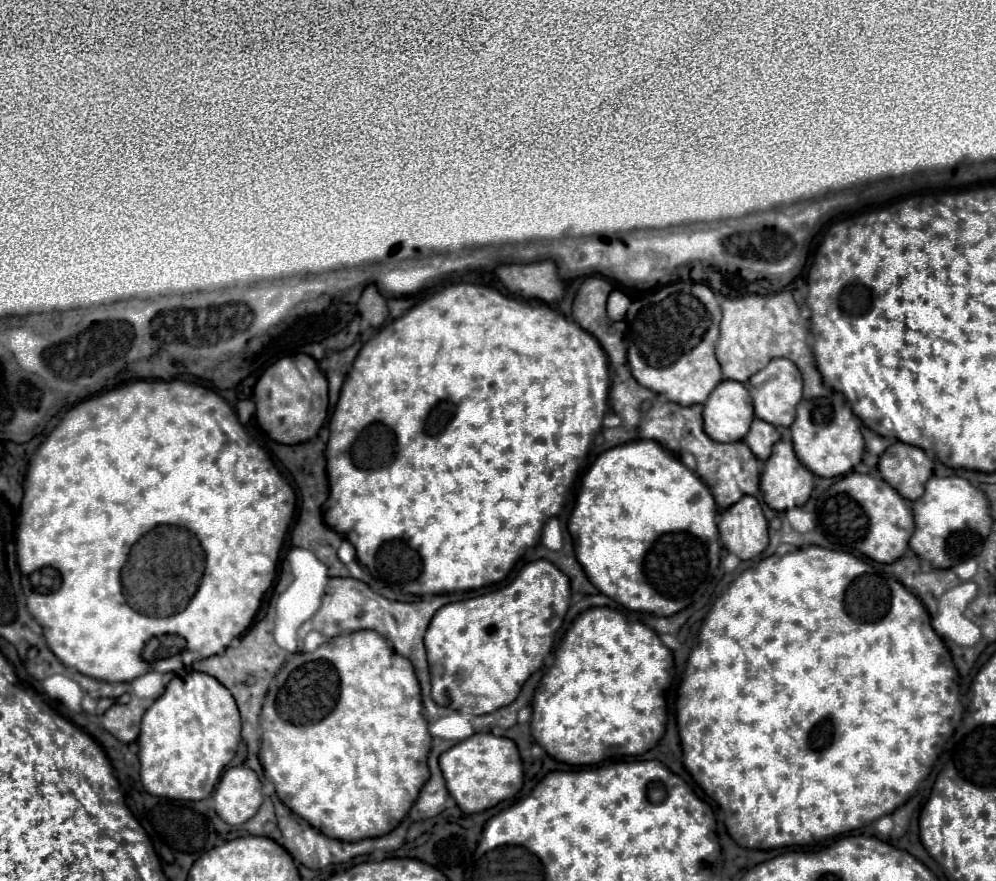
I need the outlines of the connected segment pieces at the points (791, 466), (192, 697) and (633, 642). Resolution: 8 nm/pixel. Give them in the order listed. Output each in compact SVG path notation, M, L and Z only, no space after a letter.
M779 441L773 447L773 455L765 461L765 471L761 475L761 491L765 503L775 511L787 511L807 503L813 491L813 473L797 459L793 445L789 441Z
M193 671L187 679L173 677L163 695L145 711L139 735L139 763L141 763L141 783L151 795L161 795L169 799L201 801L211 795L227 763L233 759L237 745L241 741L241 717L237 703L229 689L225 689L215 677L207 673Z
M591 607L587 611L583 611L573 623L571 631L566 633L561 644L555 652L555 663L551 665L551 673L549 683L545 683L541 689L535 691L532 701L532 719L531 733L535 737L535 741L557 761L561 763L569 763L569 765L597 765L601 763L605 757L625 757L625 755L641 755L647 753L649 749L653 749L657 745L657 741L663 737L668 724L666 711L666 697L663 691L667 691L672 683L673 655L671 651L661 643L659 635L655 631L651 631L649 627L639 621L632 622L619 611L609 609L609 607Z

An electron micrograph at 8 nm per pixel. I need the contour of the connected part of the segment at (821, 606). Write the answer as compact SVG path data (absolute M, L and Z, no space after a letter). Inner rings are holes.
M817 545L811 547L803 547L791 553L785 553L785 579L781 579L781 555L775 553L771 557L761 559L755 567L743 571L731 585L729 589L715 601L715 605L711 607L709 615L705 617L701 631L699 631L699 645L691 651L689 659L687 659L687 667L685 667L685 677L683 677L683 685L681 685L681 695L677 701L677 727L679 727L679 737L681 737L681 747L683 747L683 763L687 767L687 771L693 775L693 779L697 781L697 785L711 797L715 799L721 809L725 811L725 827L729 831L729 835L745 849L761 849L761 851L769 851L772 849L779 849L779 847L791 847L791 845L807 845L807 843L815 843L815 841L825 841L825 839L835 838L844 835L853 829L859 829L861 823L871 823L875 819L879 819L881 815L889 815L893 813L899 805L903 805L915 791L917 783L921 779L925 779L931 771L931 765L934 764L940 754L937 743L948 743L949 738L953 734L954 715L960 715L962 718L962 706L958 696L958 670L953 664L950 652L945 649L945 645L941 643L939 635L931 629L930 620L932 616L928 611L925 611L923 603L919 601L919 597L915 597L911 591L907 591L899 581L885 577L881 573L875 571L873 565L865 563L865 561L855 557L850 553L844 551L836 551L830 549L823 549ZM755 673L761 673L761 681L757 681Z

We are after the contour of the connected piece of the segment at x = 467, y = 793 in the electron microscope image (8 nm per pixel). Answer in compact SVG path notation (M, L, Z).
M475 733L469 739L453 745L439 757L447 791L457 801L463 813L479 813L511 799L523 785L523 765L515 741L495 737L492 733Z

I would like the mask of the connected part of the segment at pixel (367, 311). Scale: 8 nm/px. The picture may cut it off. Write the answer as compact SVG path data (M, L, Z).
M367 285L359 303L357 303L357 309L361 313L361 317L373 325L373 327L379 327L383 325L383 321L389 317L389 311L387 311L387 303L385 299L379 295L377 287L375 285Z

